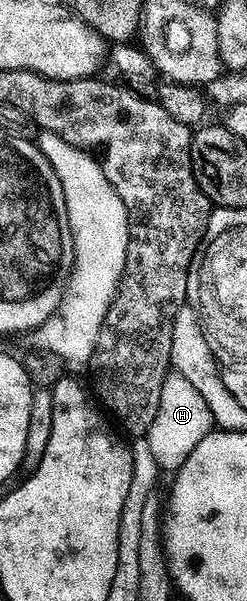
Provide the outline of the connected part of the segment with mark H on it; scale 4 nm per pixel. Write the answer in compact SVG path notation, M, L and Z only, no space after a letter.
M181 375L165 378L159 397L159 413L155 413L155 421L151 421L147 436L151 454L160 470L176 473L183 461L187 461L191 449L195 449L195 445L199 445L199 441L203 441L214 427L213 413L199 391L193 389L191 381Z

